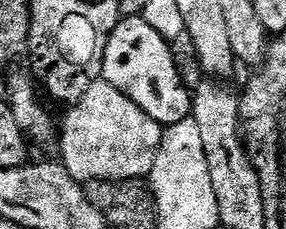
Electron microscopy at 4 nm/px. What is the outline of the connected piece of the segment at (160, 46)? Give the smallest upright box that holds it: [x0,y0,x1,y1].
[102,16,193,128]

